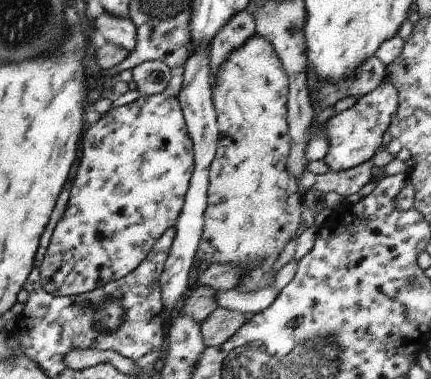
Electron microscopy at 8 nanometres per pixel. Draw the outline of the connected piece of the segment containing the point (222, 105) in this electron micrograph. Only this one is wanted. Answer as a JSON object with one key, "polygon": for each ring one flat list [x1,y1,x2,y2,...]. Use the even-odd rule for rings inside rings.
{"polygon":[[255,34,227,57,213,83,212,103,216,110,219,142,209,168,208,207,196,260,206,259,210,264,235,264,246,269,262,266,252,276,243,278,237,287,243,292,259,290,275,282,275,257,279,257,291,237,297,237,297,229,302,225,302,202,297,195,297,183,287,175,287,159,291,151,289,77,269,40]]}

